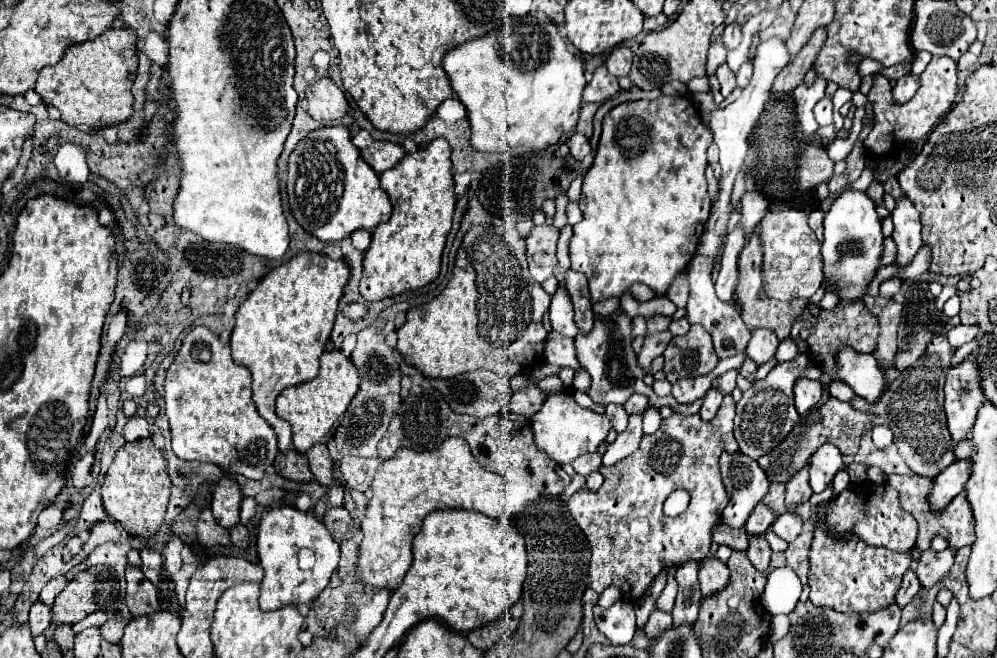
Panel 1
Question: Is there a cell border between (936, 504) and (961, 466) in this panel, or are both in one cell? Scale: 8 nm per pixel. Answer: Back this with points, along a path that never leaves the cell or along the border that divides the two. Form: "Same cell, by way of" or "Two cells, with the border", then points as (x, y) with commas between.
Same cell, by way of (951, 486)

